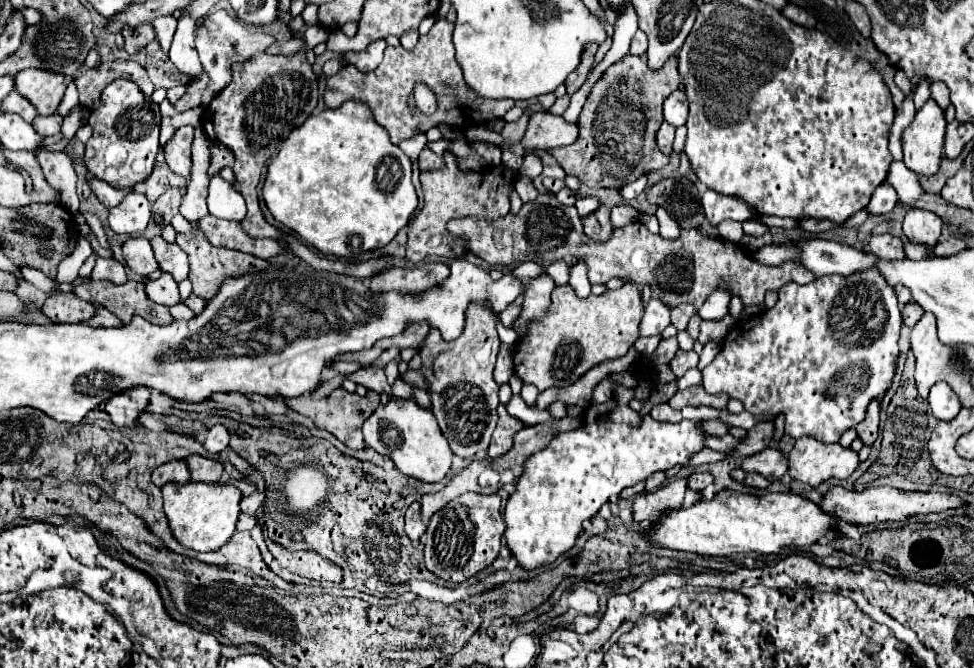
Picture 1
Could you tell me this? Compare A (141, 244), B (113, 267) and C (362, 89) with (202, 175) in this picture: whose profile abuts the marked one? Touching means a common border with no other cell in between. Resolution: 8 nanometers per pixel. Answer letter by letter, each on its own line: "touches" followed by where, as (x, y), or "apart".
A: apart
B: apart
C: apart

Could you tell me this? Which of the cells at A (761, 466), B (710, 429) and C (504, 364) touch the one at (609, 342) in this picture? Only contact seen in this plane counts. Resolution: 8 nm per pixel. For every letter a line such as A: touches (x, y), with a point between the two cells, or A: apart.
A: apart
B: apart
C: touches (512, 360)

